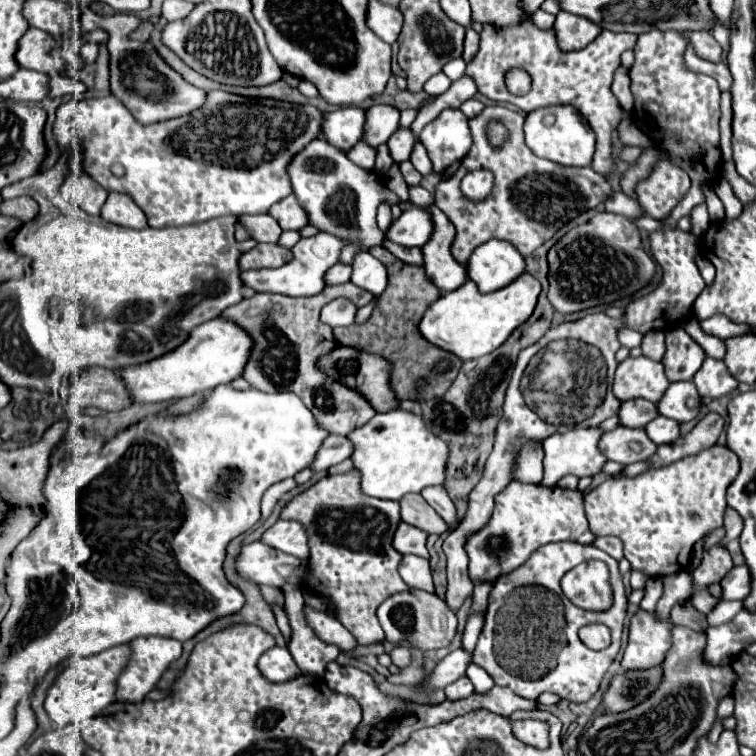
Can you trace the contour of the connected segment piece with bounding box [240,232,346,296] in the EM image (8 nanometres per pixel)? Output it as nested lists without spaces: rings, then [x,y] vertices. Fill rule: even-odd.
[[[316,234],[312,238],[302,238],[294,248],[292,254],[294,258],[280,268],[262,268],[262,270],[246,270],[240,274],[242,282],[250,286],[254,292],[274,292],[274,294],[284,294],[284,296],[314,296],[322,292],[324,284],[324,274],[330,266],[338,262],[340,250],[346,246],[344,240],[332,236],[332,234]]]

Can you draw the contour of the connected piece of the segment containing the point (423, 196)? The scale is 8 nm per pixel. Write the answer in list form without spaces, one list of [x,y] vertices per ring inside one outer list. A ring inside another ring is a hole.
[[[408,186],[408,194],[410,194],[410,202],[414,206],[426,206],[428,208],[434,204],[434,194],[424,190],[422,186]]]

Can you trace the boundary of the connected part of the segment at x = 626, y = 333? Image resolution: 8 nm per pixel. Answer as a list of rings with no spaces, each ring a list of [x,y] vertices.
[[[622,328],[622,330],[618,330],[618,340],[620,340],[622,346],[634,348],[634,346],[640,346],[642,336],[640,336],[638,332],[632,332],[632,330],[628,330],[628,328]]]

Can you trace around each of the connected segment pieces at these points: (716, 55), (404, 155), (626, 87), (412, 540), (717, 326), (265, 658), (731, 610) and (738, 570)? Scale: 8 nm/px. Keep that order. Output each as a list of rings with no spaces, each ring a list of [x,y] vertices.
[[[706,30],[689,33],[690,42],[694,50],[700,54],[700,58],[708,62],[720,62],[722,60],[722,46],[714,40],[714,36]]]
[[[402,128],[402,130],[396,130],[390,140],[386,142],[388,144],[388,150],[390,150],[390,156],[396,164],[400,162],[406,162],[410,152],[412,152],[412,146],[416,142],[416,136],[410,132],[410,128]]]
[[[618,68],[614,74],[614,82],[612,82],[612,94],[618,98],[620,106],[628,112],[632,112],[632,92],[630,92],[630,78],[628,78],[628,70],[626,68]]]
[[[400,522],[392,542],[400,554],[416,554],[416,556],[430,558],[428,550],[426,550],[426,536],[428,536],[426,532],[418,530],[414,526],[408,526],[406,522]]]
[[[706,318],[706,320],[700,320],[700,326],[702,326],[702,330],[706,334],[718,336],[722,340],[732,338],[732,336],[740,336],[740,334],[748,334],[748,328],[746,326],[734,324],[728,318]]]
[[[270,648],[258,660],[258,670],[268,682],[288,682],[300,676],[300,670],[288,648]]]
[[[718,602],[718,606],[708,614],[708,626],[720,626],[730,622],[740,608],[742,602]]]
[[[746,564],[733,567],[720,582],[722,586],[722,598],[720,600],[743,600],[750,592],[750,572]]]

